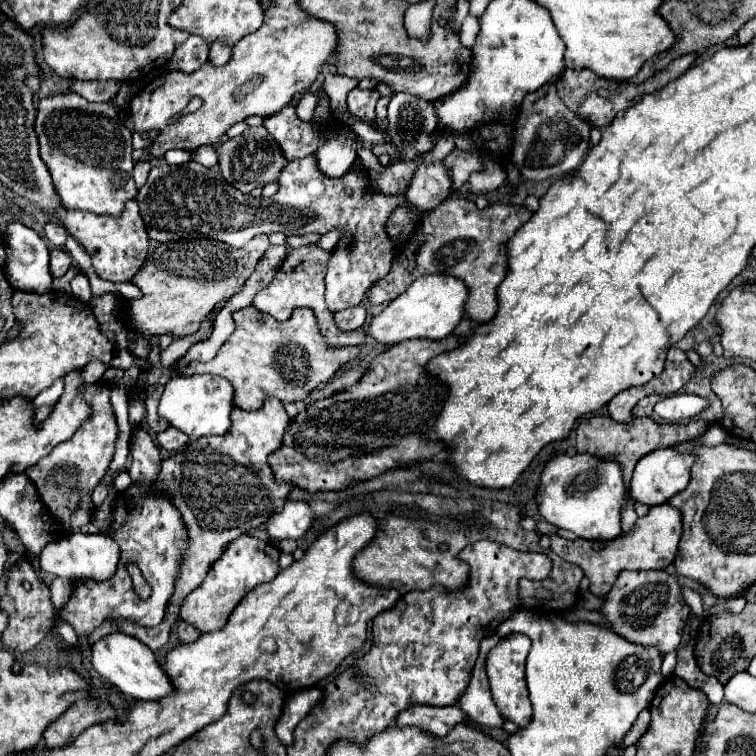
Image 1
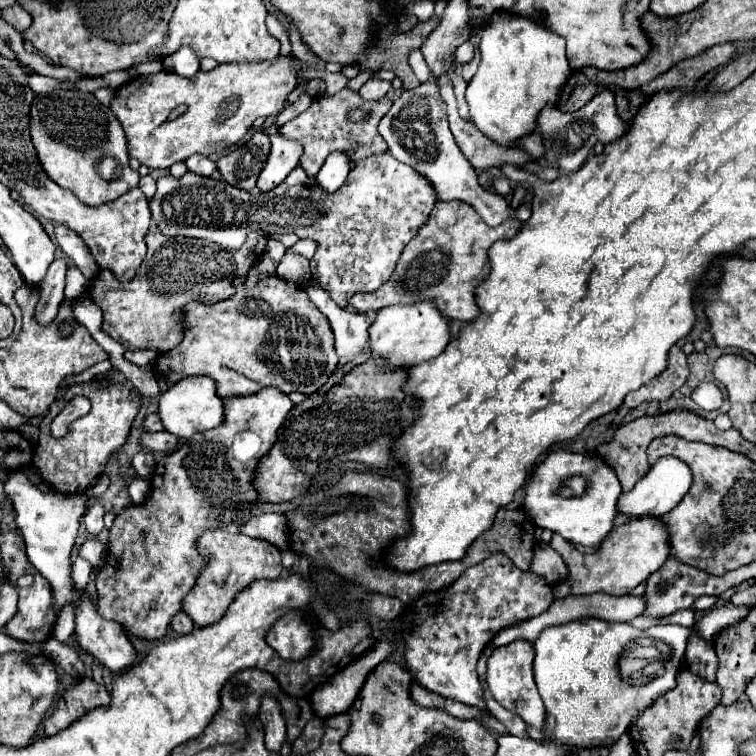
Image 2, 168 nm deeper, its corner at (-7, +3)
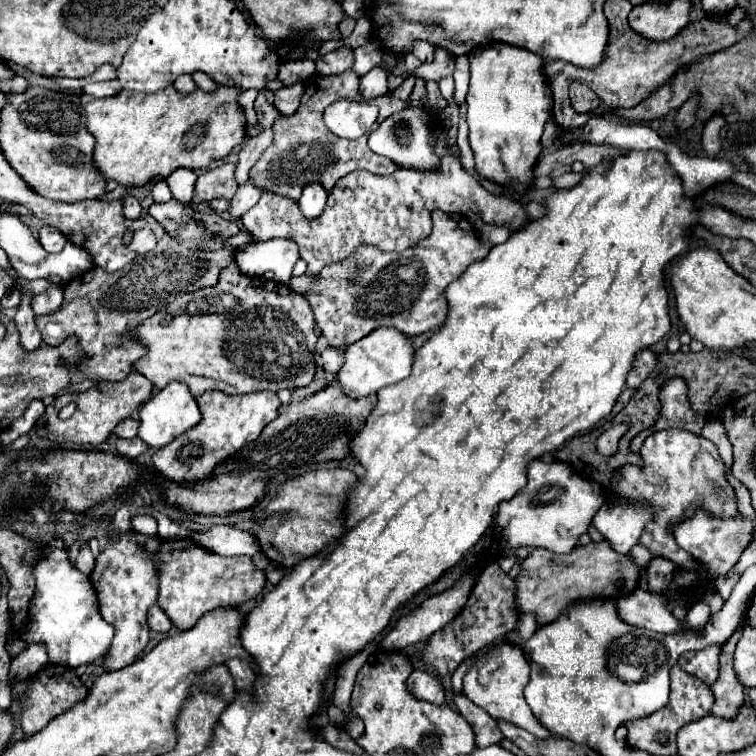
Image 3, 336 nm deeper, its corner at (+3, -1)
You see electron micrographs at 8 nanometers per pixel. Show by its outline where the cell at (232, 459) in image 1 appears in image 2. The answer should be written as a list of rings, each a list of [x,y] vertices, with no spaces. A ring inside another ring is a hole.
[[[263,388],[253,396],[225,398],[223,406],[223,426],[199,432],[179,450],[165,454],[153,472],[153,490],[147,502],[129,502],[129,506],[117,514],[113,530],[109,532],[109,558],[97,574],[97,610],[105,620],[119,622],[133,636],[159,640],[167,634],[171,618],[181,612],[183,598],[195,588],[199,572],[207,566],[207,558],[203,558],[197,550],[199,534],[203,534],[203,530],[233,524],[237,514],[241,514],[247,504],[257,504],[255,500],[259,494],[253,486],[253,480],[259,458],[271,450],[277,430],[285,422],[293,402],[277,388]]]

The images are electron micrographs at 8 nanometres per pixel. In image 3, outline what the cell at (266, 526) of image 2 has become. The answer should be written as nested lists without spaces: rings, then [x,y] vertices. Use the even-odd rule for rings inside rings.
[[[211,526],[209,530],[193,532],[189,538],[193,538],[193,542],[199,542],[201,548],[213,550],[213,554],[221,556],[255,556],[259,552],[257,540],[233,526]]]

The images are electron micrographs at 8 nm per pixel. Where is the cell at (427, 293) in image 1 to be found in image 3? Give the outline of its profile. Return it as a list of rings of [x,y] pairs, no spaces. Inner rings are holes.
[[[377,328],[345,350],[345,364],[337,372],[337,382],[343,394],[347,394],[349,398],[363,398],[375,394],[377,390],[389,384],[397,384],[411,374],[413,354],[415,348],[411,346],[409,336],[401,334],[395,328]]]

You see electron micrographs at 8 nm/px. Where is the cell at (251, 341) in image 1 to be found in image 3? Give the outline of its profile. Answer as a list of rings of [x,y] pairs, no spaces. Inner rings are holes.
[[[235,262],[221,270],[215,286],[179,294],[133,332],[135,334],[131,334],[131,338],[135,342],[143,342],[147,348],[145,356],[139,358],[133,368],[141,372],[155,386],[155,390],[161,390],[175,380],[185,384],[193,396],[199,396],[205,390],[219,390],[225,394],[245,394],[255,390],[277,392],[283,388],[293,390],[307,386],[315,376],[313,348],[317,342],[317,332],[307,300],[293,292],[287,284],[241,274]]]

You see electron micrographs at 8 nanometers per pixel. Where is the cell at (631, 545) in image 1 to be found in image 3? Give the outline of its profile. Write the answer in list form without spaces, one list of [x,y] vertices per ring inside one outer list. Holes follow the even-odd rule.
[[[603,540],[599,544],[575,546],[569,554],[553,554],[541,548],[529,552],[529,556],[521,564],[521,572],[515,580],[517,586],[517,610],[525,614],[535,614],[539,626],[553,622],[569,604],[575,600],[589,600],[593,596],[617,598],[621,594],[633,592],[637,588],[641,568],[629,558],[619,556],[609,548]]]

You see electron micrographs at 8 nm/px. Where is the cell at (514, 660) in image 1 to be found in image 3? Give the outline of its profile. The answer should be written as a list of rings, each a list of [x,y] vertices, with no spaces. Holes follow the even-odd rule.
[[[501,640],[485,650],[485,654],[469,668],[469,672],[463,676],[463,694],[473,700],[479,708],[489,712],[495,720],[511,722],[527,732],[531,732],[537,738],[549,738],[551,732],[533,718],[531,708],[527,706],[523,698],[523,690],[529,682],[529,662],[525,658],[525,652],[521,646],[511,644],[507,640]]]

